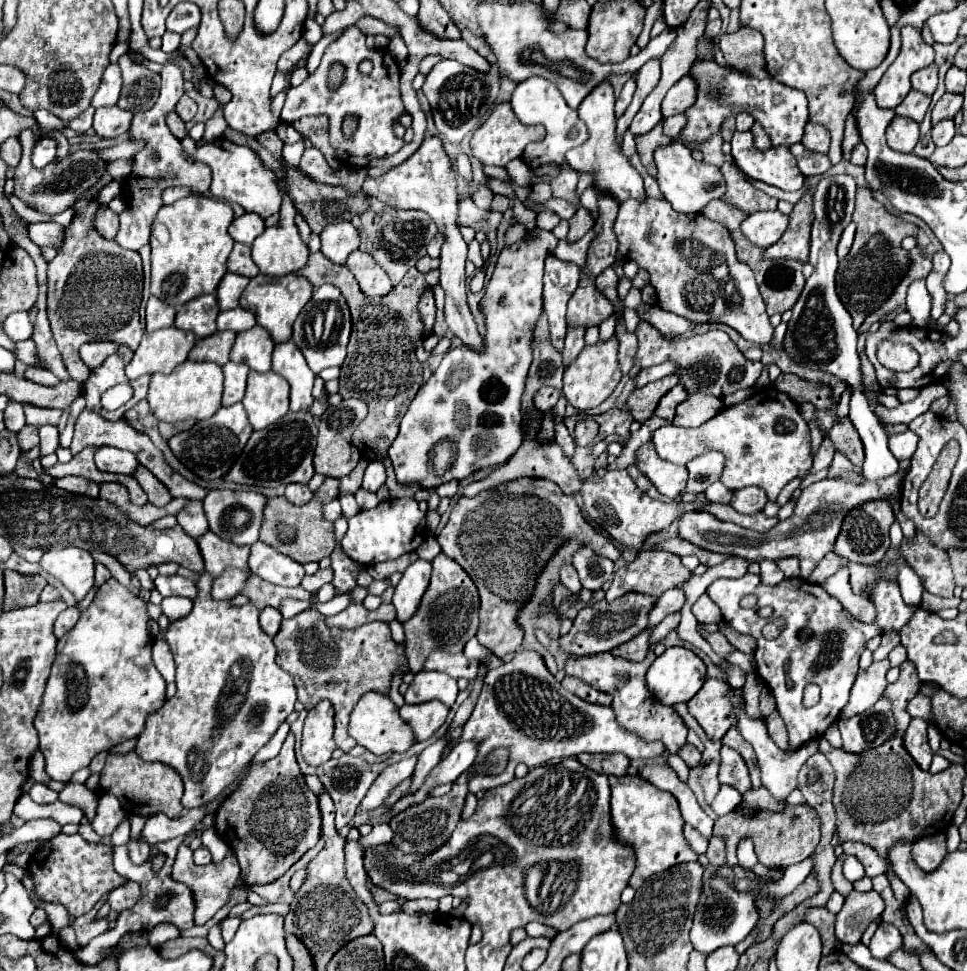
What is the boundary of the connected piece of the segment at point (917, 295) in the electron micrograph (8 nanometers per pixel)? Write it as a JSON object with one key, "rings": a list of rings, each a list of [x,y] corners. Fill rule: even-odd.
{"rings":[[[916,279],[910,283],[908,295],[906,295],[906,305],[908,305],[908,313],[914,319],[912,325],[926,327],[928,317],[930,317],[930,293],[926,289],[924,279]]]}

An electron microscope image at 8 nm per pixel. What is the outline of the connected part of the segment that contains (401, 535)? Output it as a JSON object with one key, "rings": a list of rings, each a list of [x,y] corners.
{"rings":[[[388,499],[382,501],[376,509],[360,511],[358,515],[348,519],[348,531],[342,537],[342,551],[352,561],[370,567],[380,561],[398,559],[404,553],[416,551],[416,547],[424,541],[426,535],[426,523],[424,513],[418,509],[418,503],[414,499]]]}

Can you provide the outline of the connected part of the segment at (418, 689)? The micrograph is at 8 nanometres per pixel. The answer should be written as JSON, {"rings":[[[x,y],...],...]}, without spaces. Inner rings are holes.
{"rings":[[[420,671],[414,675],[414,681],[408,685],[404,699],[406,703],[426,703],[438,699],[446,707],[452,707],[456,695],[458,695],[456,679],[438,671]]]}

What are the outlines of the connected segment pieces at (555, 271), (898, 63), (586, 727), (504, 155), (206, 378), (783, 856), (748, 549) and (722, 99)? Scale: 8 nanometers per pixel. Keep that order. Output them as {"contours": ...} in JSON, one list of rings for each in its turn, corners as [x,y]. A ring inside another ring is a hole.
{"contours":[[[[546,257],[544,269],[544,311],[550,321],[550,343],[556,351],[564,351],[566,337],[566,305],[580,281],[580,269],[574,263],[566,263],[554,257]]],[[[912,25],[902,27],[902,49],[896,61],[888,67],[882,81],[874,89],[878,107],[896,109],[908,95],[910,75],[934,61],[934,49],[924,43],[920,31]]],[[[534,651],[516,653],[516,657],[510,663],[504,663],[498,669],[492,669],[484,677],[484,687],[482,687],[482,693],[478,697],[478,707],[474,707],[472,717],[464,725],[462,739],[474,739],[480,745],[478,761],[482,761],[494,747],[508,747],[510,749],[510,763],[508,763],[506,771],[502,775],[476,775],[474,779],[470,779],[470,793],[488,791],[488,789],[510,783],[514,779],[514,767],[518,763],[526,763],[528,769],[534,769],[534,767],[544,765],[552,759],[568,759],[568,757],[576,757],[578,753],[614,753],[614,751],[620,751],[628,759],[650,759],[650,757],[658,757],[664,753],[662,743],[646,741],[640,735],[620,727],[616,717],[614,717],[612,707],[588,703],[588,701],[576,697],[574,693],[562,689],[562,685],[554,679],[554,675],[548,673],[542,657]]],[[[500,103],[490,117],[482,123],[482,127],[478,127],[478,131],[472,135],[470,147],[472,147],[472,155],[484,163],[484,165],[496,165],[496,167],[504,167],[508,161],[516,159],[522,155],[524,147],[532,141],[542,141],[544,139],[544,129],[542,127],[526,127],[518,121],[518,117],[514,115],[510,103]]],[[[184,361],[180,363],[170,375],[154,373],[150,391],[148,391],[148,403],[152,413],[158,417],[158,421],[176,423],[184,419],[208,419],[220,409],[222,399],[222,367],[214,363],[196,363],[196,361]]],[[[788,805],[784,813],[772,813],[772,811],[760,811],[754,815],[754,819],[746,819],[738,815],[736,811],[720,817],[714,821],[714,835],[722,835],[726,839],[726,860],[730,867],[737,865],[736,843],[744,837],[752,837],[754,850],[758,861],[766,867],[788,867],[794,863],[804,861],[810,857],[820,841],[820,819],[816,811],[808,805]]],[[[894,473],[890,477],[884,479],[876,479],[876,481],[864,481],[862,485],[854,485],[848,481],[834,481],[834,479],[824,479],[818,481],[806,489],[802,489],[794,513],[786,519],[780,521],[776,527],[764,533],[758,531],[750,531],[750,529],[742,529],[738,525],[732,523],[724,523],[714,519],[710,513],[706,515],[684,515],[680,519],[680,527],[678,527],[678,535],[684,537],[686,541],[714,551],[714,553],[724,553],[724,555],[732,555],[732,557],[742,557],[748,561],[778,561],[778,559],[786,559],[786,557],[796,557],[800,559],[800,577],[807,579],[812,573],[812,569],[820,563],[820,559],[830,553],[834,549],[834,543],[838,539],[838,533],[842,529],[844,517],[868,503],[868,501],[878,501],[878,499],[888,499],[888,497],[900,497],[902,491],[902,473]]],[[[714,61],[712,63],[696,63],[694,71],[690,71],[698,83],[698,99],[696,103],[686,111],[688,123],[682,129],[682,135],[688,141],[694,139],[708,139],[712,133],[716,133],[726,117],[738,111],[752,113],[754,119],[762,123],[766,133],[774,143],[786,143],[794,145],[800,143],[804,137],[804,127],[808,123],[808,107],[806,107],[806,95],[798,89],[786,87],[778,83],[776,79],[754,79],[738,75],[738,71],[724,71]]]]}

